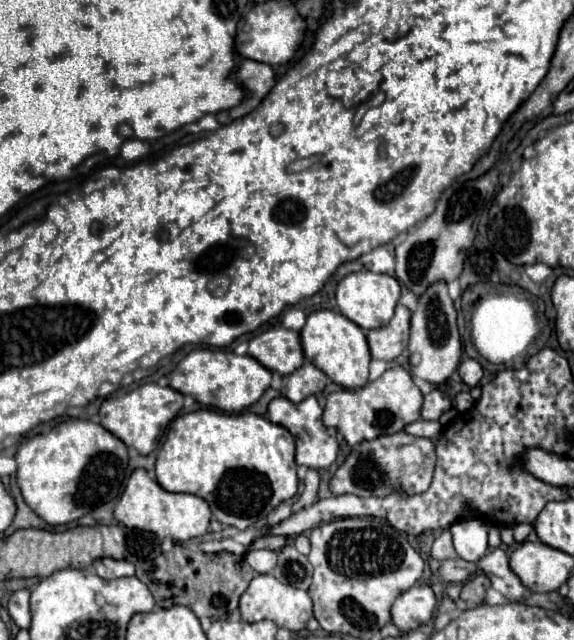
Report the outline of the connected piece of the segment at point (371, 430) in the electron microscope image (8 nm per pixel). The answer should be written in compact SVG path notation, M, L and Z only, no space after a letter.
M396 365L384 375L380 375L376 381L370 381L368 385L360 389L340 389L328 395L326 407L324 407L324 425L334 427L338 433L344 435L344 439L350 445L356 445L364 439L374 439L378 435L392 435L402 431L408 423L420 419L422 409L422 393L412 381L410 373Z

